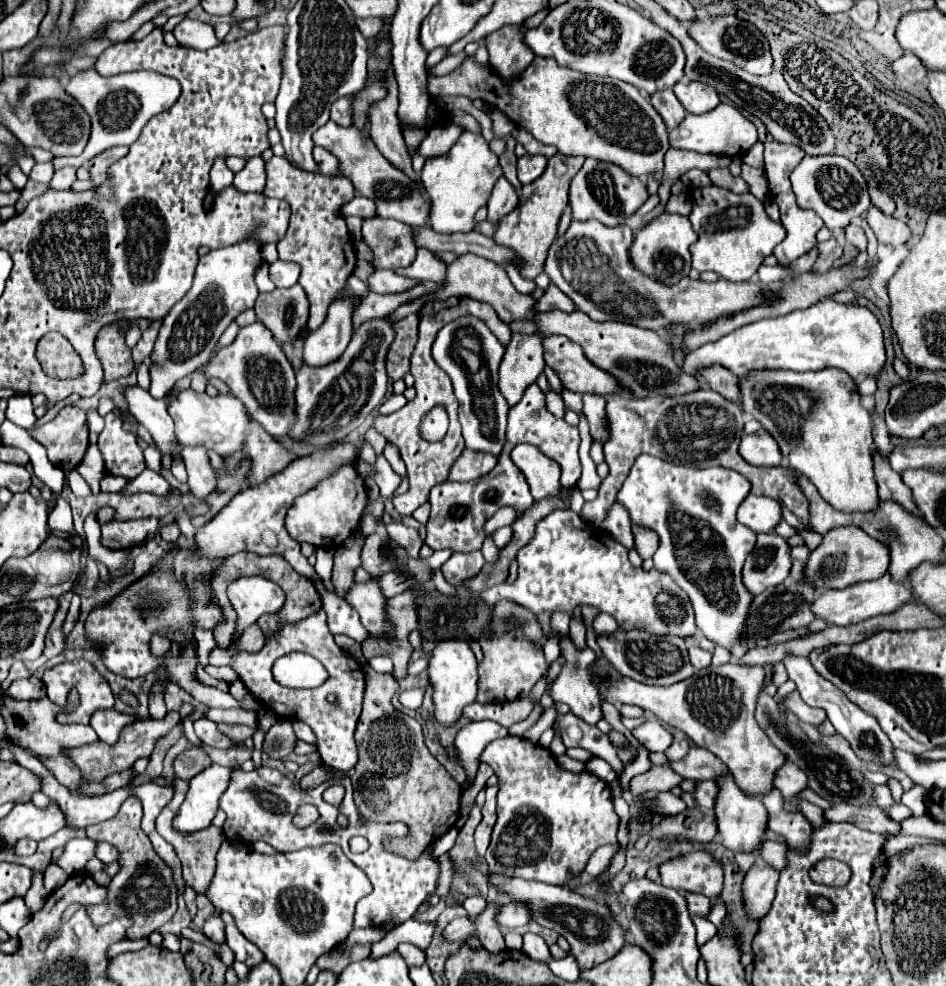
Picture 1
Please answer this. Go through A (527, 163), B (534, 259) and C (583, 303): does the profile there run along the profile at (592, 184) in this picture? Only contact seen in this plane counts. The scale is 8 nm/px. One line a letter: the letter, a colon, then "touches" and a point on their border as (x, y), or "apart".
A: apart
B: touches (572, 179)
C: touches (598, 222)

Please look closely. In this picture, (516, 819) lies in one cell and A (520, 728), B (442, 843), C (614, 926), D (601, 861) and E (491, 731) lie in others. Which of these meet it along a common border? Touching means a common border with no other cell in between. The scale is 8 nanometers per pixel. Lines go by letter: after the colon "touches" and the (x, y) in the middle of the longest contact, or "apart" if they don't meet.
A: touches (515, 735)
B: apart
C: touches (529, 879)
D: touches (596, 850)
E: touches (488, 744)

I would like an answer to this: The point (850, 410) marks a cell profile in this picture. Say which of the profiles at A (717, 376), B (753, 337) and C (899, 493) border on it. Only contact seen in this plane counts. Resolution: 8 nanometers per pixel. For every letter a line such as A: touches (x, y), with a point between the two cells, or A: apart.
A: touches (740, 392)
B: touches (801, 371)
C: touches (874, 476)

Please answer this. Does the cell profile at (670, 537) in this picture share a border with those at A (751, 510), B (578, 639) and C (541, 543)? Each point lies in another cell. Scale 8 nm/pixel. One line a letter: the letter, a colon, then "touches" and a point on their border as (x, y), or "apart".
A: touches (741, 522)
B: apart
C: touches (691, 606)

